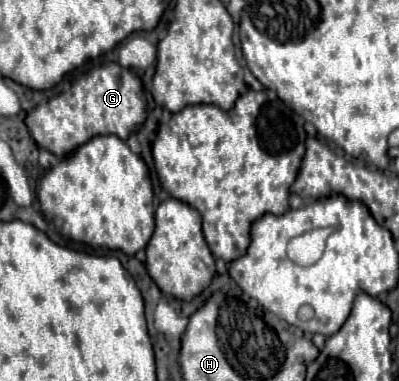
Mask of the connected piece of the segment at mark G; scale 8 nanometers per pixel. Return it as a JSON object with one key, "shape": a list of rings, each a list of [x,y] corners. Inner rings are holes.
{"shape":[[[116,62],[92,66],[72,82],[68,94],[38,104],[24,118],[36,144],[60,158],[100,134],[114,134],[126,140],[132,130],[138,130],[144,124],[144,120],[146,104],[140,98],[140,78]]]}

